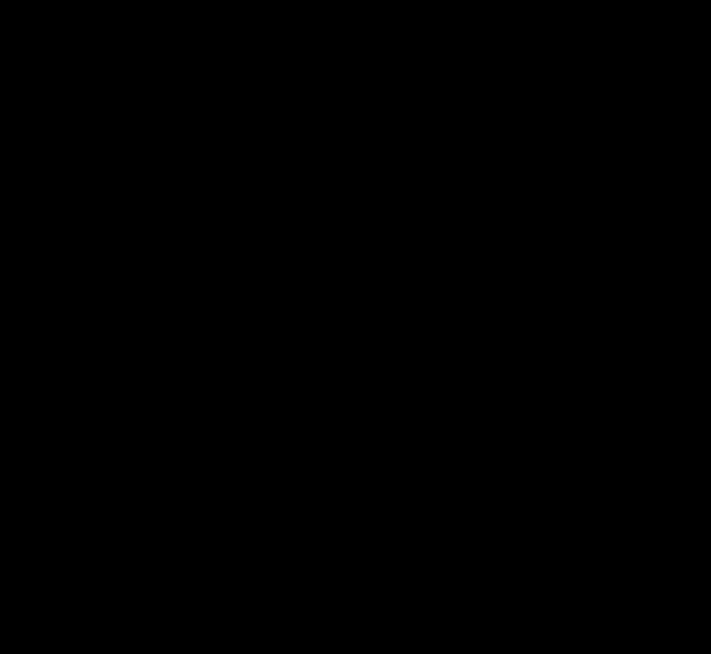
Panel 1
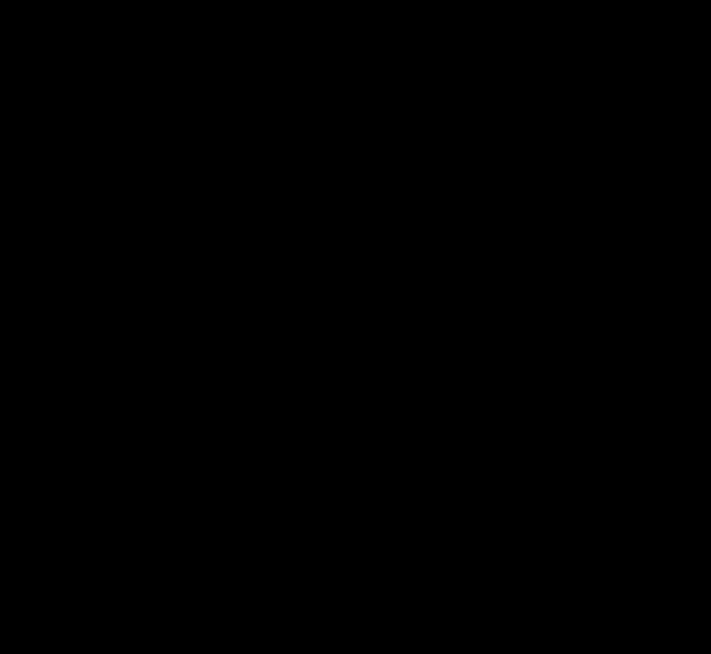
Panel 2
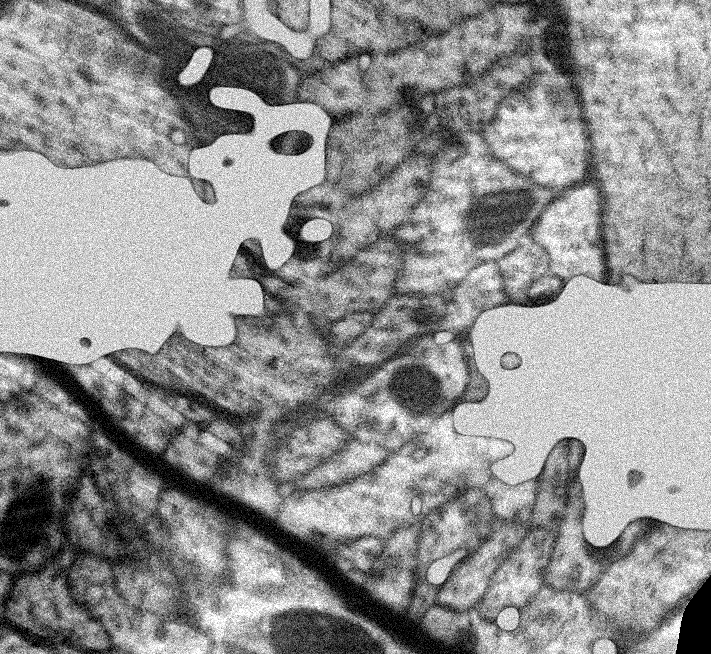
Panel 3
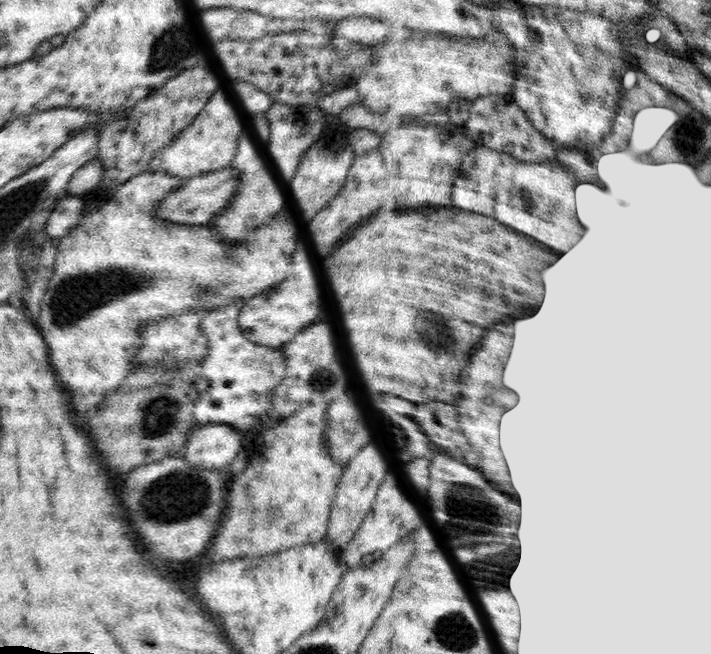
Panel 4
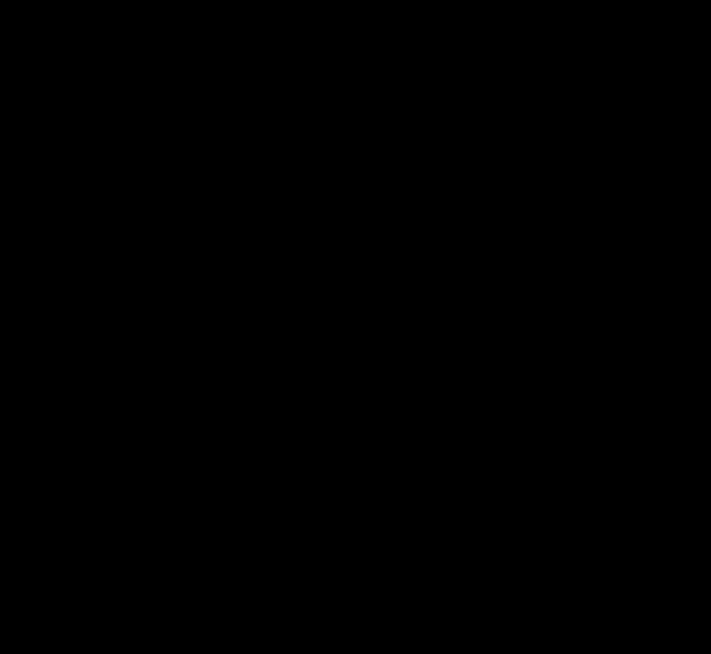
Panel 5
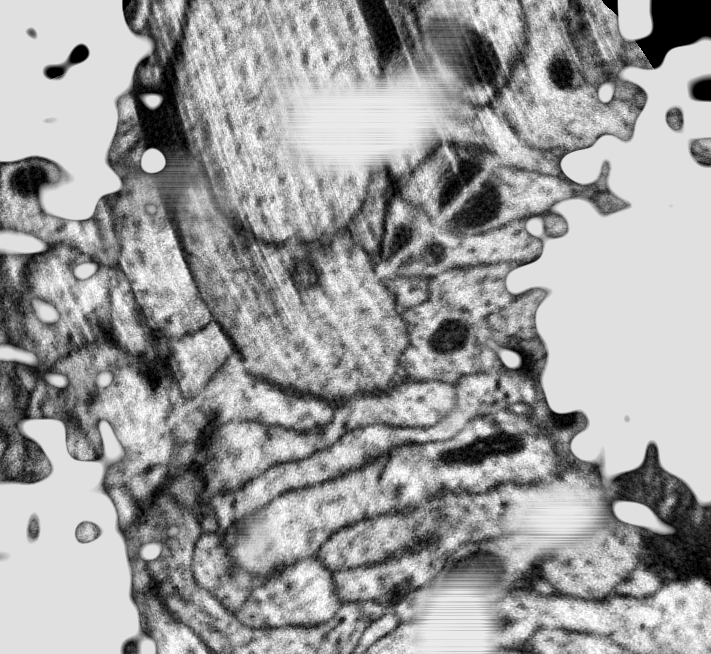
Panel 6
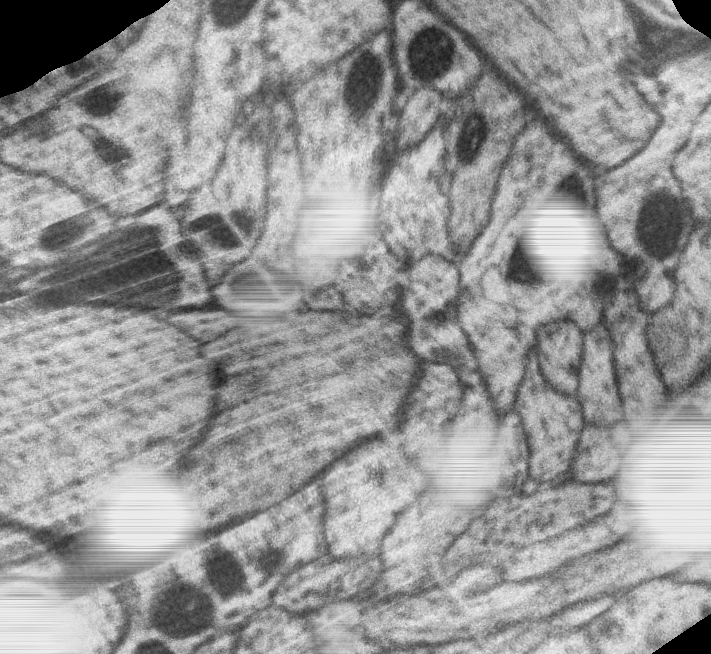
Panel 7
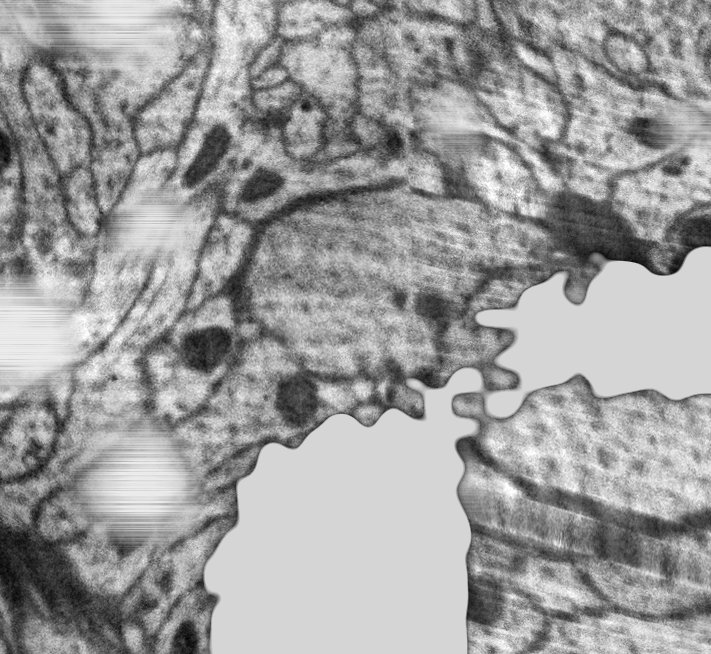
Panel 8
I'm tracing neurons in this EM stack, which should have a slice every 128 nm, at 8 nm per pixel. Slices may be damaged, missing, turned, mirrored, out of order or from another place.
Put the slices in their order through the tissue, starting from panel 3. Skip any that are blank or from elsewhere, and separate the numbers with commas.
3, 7, 4, 6, 8

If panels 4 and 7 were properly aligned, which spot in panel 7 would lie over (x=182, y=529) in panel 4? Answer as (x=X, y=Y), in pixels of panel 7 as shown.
(x=416, y=19)

